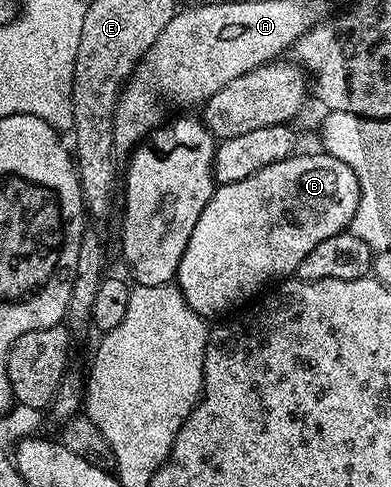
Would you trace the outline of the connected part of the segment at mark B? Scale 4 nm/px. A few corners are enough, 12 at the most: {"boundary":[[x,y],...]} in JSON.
{"boundary":[[323,150],[219,185],[175,278],[200,316],[291,277],[351,225]]}

